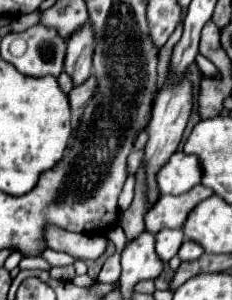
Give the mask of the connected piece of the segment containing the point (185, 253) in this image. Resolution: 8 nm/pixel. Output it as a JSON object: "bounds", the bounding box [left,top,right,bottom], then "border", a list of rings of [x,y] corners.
{"bounds":[177,241,203,261],"border":[[[183,241],[177,255],[179,255],[181,261],[195,261],[195,259],[199,259],[203,255],[203,247],[193,243],[193,241]]]}

